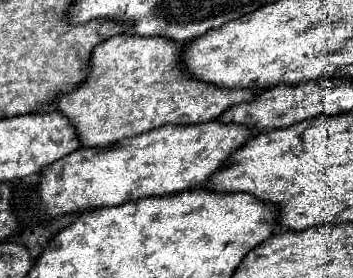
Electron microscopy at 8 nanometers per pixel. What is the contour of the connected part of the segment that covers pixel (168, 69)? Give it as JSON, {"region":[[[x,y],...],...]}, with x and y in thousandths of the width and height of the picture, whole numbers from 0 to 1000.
{"region":[[[323,126],[261,176],[238,291],[210,306],[193,335],[153,349],[136,378],[164,392],[204,442],[232,529],[306,529],[340,500],[476,442],[584,442],[652,378],[725,349],[731,320],[652,327],[521,277],[504,248],[510,183],[510,155],[459,133]]]}

